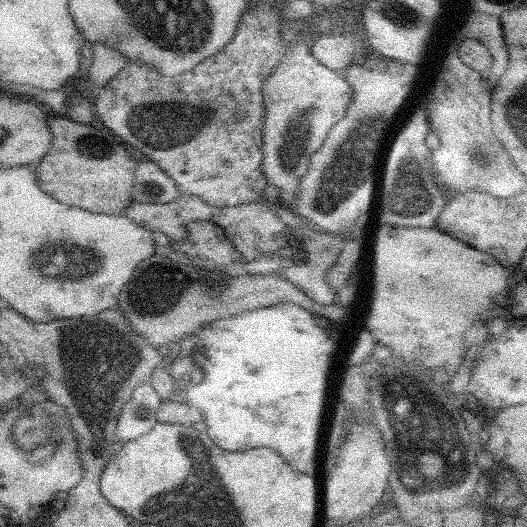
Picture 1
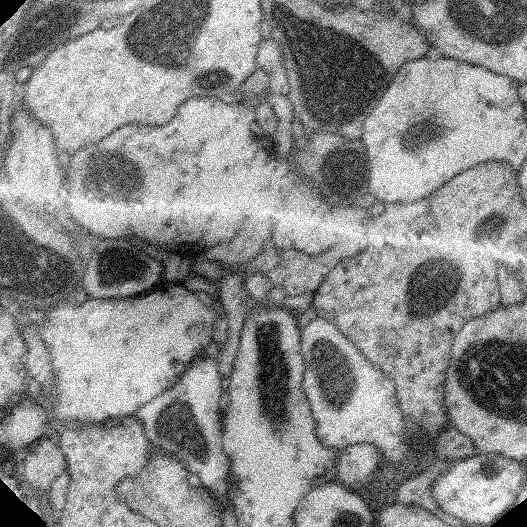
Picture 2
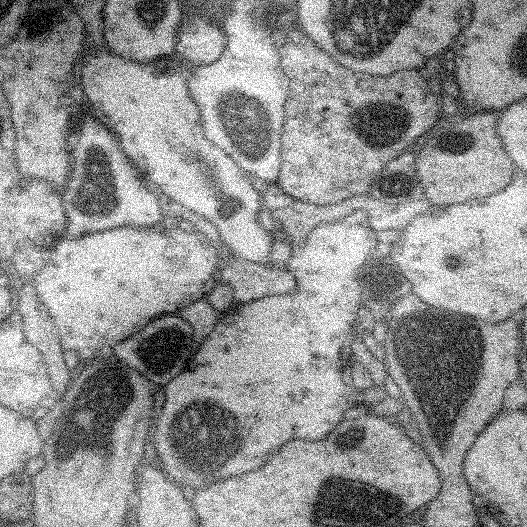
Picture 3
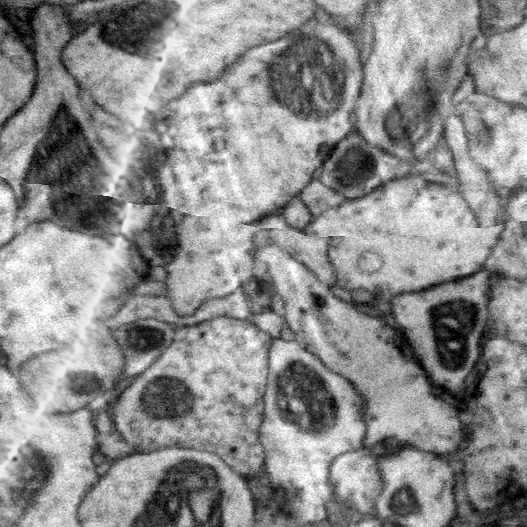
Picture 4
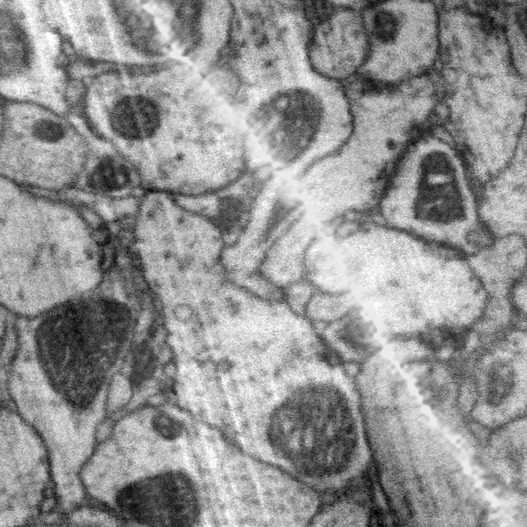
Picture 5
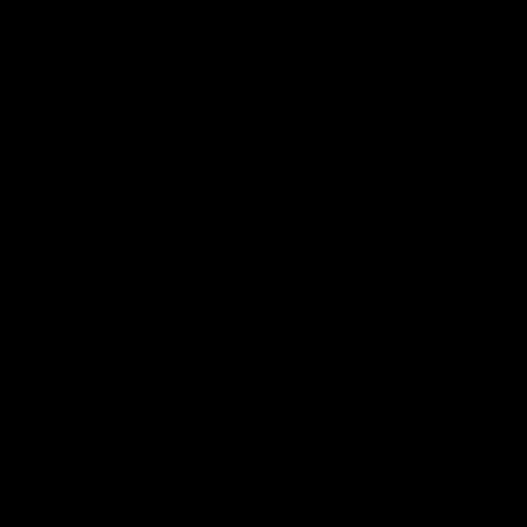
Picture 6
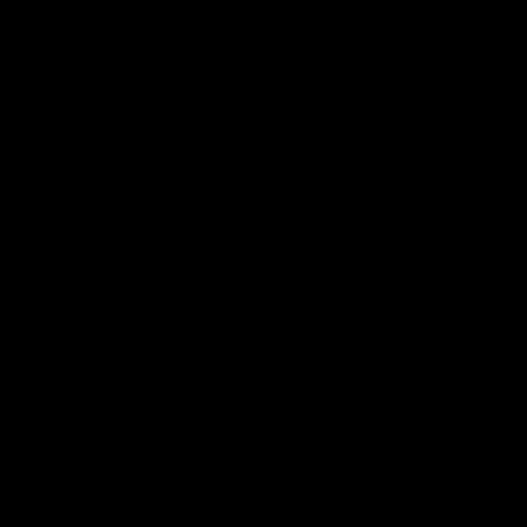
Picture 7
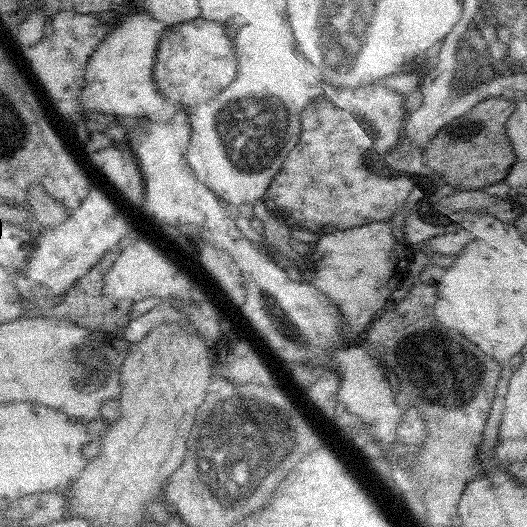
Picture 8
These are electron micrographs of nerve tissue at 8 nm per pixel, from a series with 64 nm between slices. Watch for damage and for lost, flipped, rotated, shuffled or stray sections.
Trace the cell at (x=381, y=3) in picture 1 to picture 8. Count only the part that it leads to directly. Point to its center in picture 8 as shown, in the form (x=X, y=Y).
(x=121, y=78)

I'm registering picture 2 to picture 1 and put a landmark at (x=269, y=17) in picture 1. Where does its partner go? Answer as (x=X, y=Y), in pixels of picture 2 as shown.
(x=431, y=440)

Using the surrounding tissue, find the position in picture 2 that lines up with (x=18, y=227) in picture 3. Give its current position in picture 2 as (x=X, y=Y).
(x=98, y=456)

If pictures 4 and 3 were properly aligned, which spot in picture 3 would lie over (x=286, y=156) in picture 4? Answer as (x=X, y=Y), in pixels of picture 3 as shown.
(x=230, y=360)

